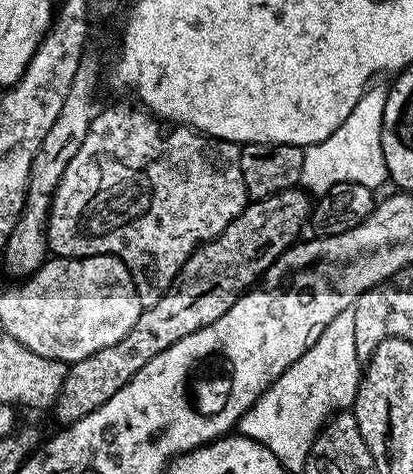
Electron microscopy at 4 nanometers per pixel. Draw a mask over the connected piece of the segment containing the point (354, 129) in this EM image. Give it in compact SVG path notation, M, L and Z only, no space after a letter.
M367 88L360 96L356 108L348 112L348 120L328 136L328 140L317 142L304 149L304 172L301 185L311 195L327 194L336 184L364 184L371 188L387 185L388 175L382 151L382 121L386 90Z

